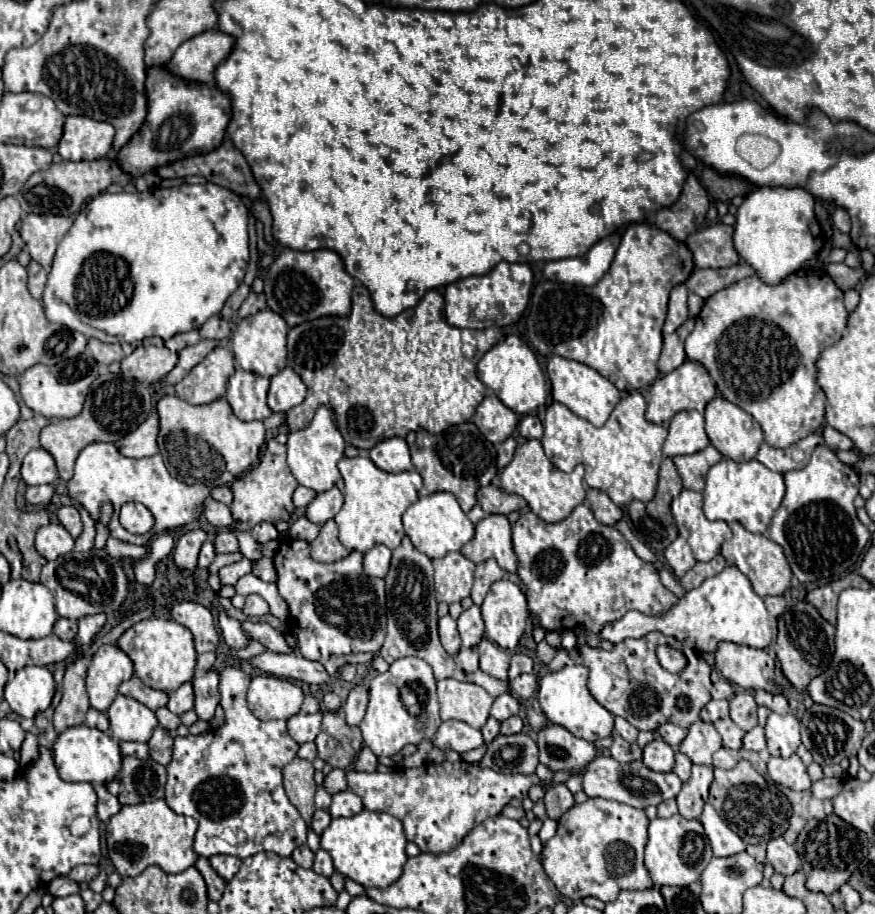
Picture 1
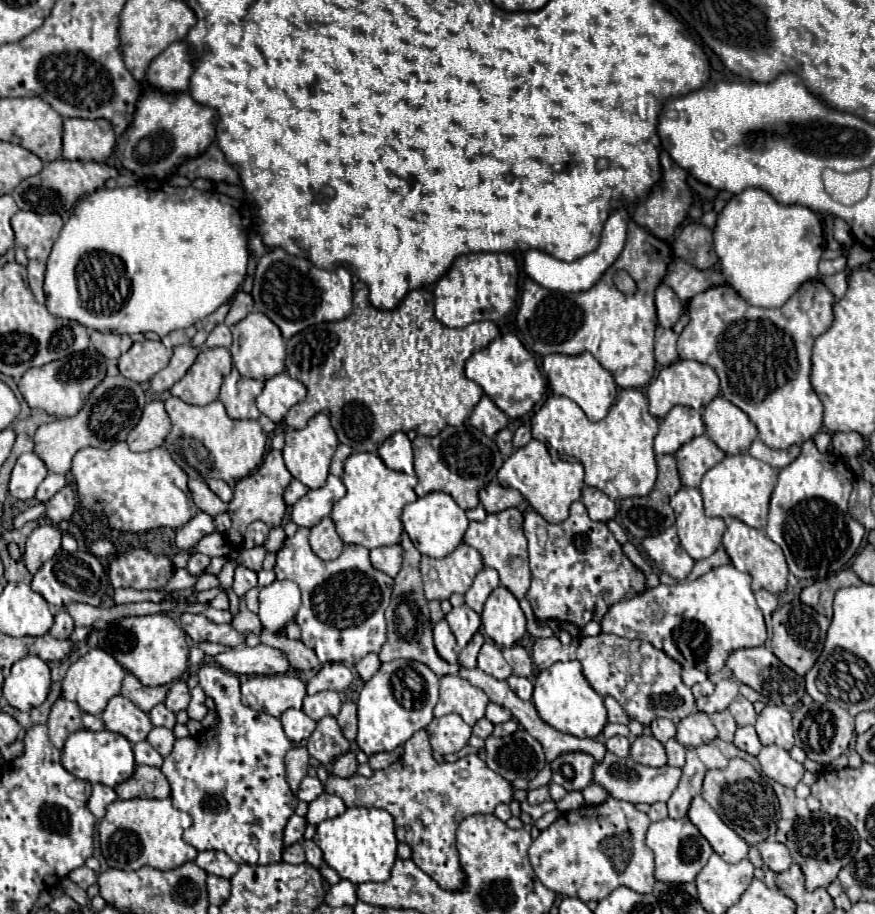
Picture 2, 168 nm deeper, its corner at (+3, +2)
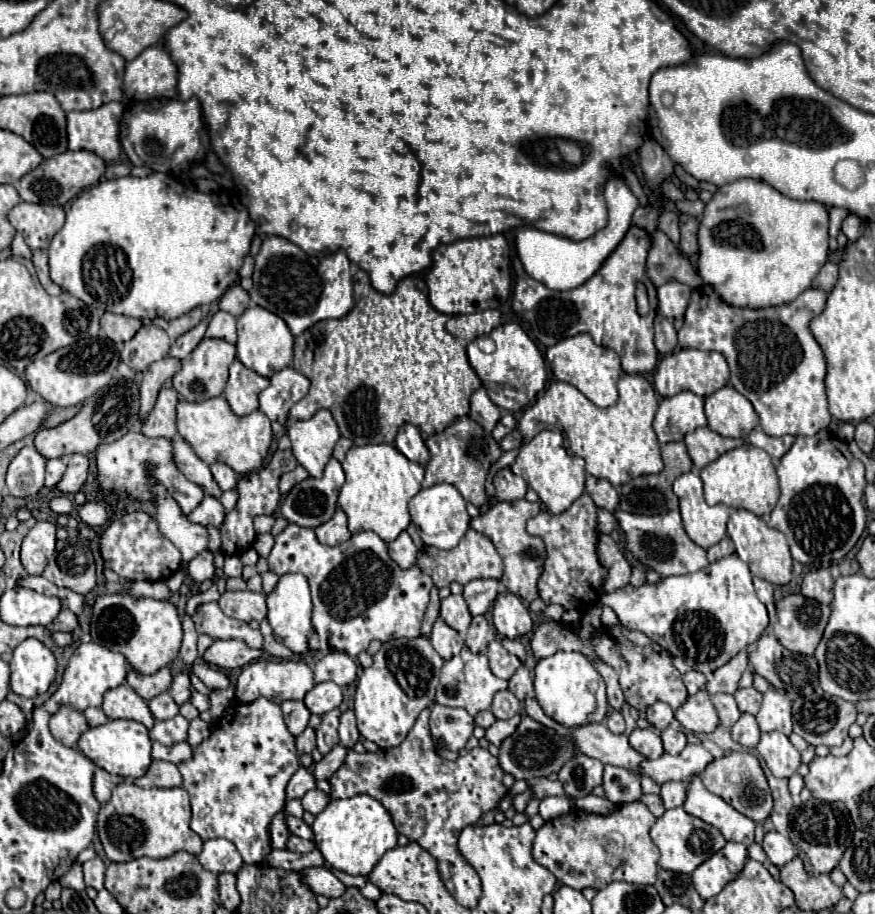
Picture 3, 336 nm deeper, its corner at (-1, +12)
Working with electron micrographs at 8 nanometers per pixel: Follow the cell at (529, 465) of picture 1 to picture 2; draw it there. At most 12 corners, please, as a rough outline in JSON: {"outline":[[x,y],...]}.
{"outline":[[529,441],[499,469],[549,523],[581,497],[583,465]]}

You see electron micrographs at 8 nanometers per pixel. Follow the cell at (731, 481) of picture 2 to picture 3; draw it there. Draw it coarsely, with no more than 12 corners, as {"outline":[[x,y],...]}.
{"outline":[[751,443],[703,467],[709,505],[759,517],[773,511],[779,481]]}

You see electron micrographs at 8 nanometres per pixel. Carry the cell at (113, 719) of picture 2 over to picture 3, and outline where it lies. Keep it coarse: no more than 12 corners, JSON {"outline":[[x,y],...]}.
{"outline":[[127,685],[105,693],[109,719],[131,719],[151,729],[149,705]]}

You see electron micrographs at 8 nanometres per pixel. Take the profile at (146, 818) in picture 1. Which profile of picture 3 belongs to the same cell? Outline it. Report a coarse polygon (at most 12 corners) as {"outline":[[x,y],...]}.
{"outline":[[125,781],[101,807],[107,859],[199,855],[185,789]]}

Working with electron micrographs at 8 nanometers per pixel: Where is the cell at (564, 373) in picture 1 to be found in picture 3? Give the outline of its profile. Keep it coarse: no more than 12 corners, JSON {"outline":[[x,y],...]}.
{"outline":[[581,333],[547,349],[559,381],[617,403],[619,355]]}

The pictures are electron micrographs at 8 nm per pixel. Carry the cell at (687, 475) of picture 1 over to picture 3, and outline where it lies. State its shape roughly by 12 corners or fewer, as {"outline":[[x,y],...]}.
{"outline":[[709,427],[685,437],[693,465],[703,469],[741,439],[721,437]]}

